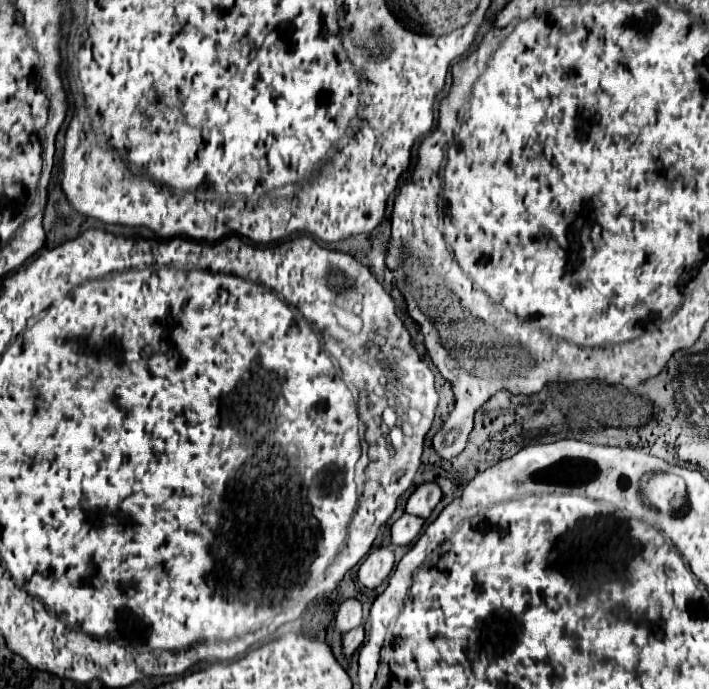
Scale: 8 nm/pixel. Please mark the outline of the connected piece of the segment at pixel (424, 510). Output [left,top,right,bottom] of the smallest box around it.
[405,483,441,519]

